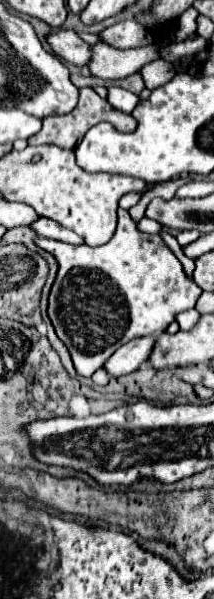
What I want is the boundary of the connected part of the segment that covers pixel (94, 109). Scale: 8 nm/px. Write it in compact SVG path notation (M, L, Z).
M82 87L82 89L80 89L80 101L78 101L76 109L70 111L68 115L44 117L44 119L42 119L42 129L38 131L38 135L30 137L28 143L30 143L30 145L54 143L54 145L58 145L58 147L62 147L62 149L74 149L74 147L82 141L82 137L86 135L86 131L88 131L90 127L94 127L96 123L102 123L102 121L110 123L114 129L118 129L118 131L122 131L122 133L130 133L130 131L136 129L136 119L134 119L132 115L114 109L114 107L112 107L106 99L102 99L94 89Z

